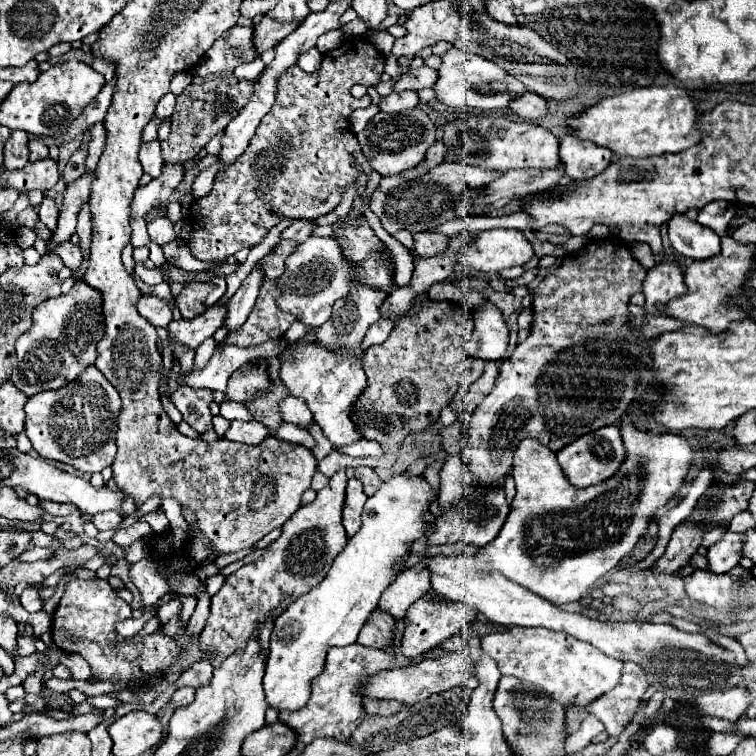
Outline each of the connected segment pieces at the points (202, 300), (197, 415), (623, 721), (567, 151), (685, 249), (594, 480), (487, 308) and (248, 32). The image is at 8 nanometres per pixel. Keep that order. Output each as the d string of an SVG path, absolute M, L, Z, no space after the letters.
M214 276L210 282L186 284L182 294L176 298L176 306L184 320L192 320L214 306L226 292L226 282L222 276Z
M180 386L172 394L172 402L180 410L184 422L190 424L198 434L212 428L212 414L208 410L208 406L212 402L212 392L210 390Z
M624 662L622 678L614 690L602 694L598 700L586 706L586 712L604 722L610 734L622 734L626 724L634 718L642 704L642 696L648 690L644 670L634 662Z
M566 136L560 142L560 158L566 166L566 174L572 180L588 180L600 174L610 162L612 152L588 140L578 140L576 136Z
M678 214L668 222L668 234L672 248L686 258L708 260L720 254L720 236L698 222L686 220L684 214Z
M606 426L598 432L588 432L586 436L578 438L574 444L568 444L566 448L562 448L562 452L558 452L558 464L562 466L564 476L576 488L596 486L612 478L622 466L624 458L626 458L626 448L622 444L622 436L616 426Z
M484 302L474 312L474 332L464 344L464 354L468 358L480 358L486 362L506 358L508 348L508 326L502 312L492 304Z
M232 26L204 52L202 60L194 66L194 76L210 76L216 72L228 72L236 66L256 58L252 46L252 28Z

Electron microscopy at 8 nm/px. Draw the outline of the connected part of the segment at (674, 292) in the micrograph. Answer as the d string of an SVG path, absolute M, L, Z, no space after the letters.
M660 260L652 266L644 278L644 296L646 296L646 312L662 316L662 312L654 312L654 304L666 304L678 296L678 292L686 294L686 284L682 284L682 270L678 262Z

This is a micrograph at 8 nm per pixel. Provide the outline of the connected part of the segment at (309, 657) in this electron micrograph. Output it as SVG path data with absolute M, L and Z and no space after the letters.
M400 472L366 500L362 528L348 540L328 576L308 594L294 600L274 622L264 676L264 692L270 706L278 710L300 710L310 698L310 680L324 670L326 652L332 646L356 642L360 628L378 606L382 592L396 580L400 572L396 566L410 554L410 546L424 536L424 514L430 510L434 496L436 492L424 476Z

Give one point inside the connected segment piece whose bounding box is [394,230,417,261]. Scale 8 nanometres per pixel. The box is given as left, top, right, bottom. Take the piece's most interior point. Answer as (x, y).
(405, 238)

